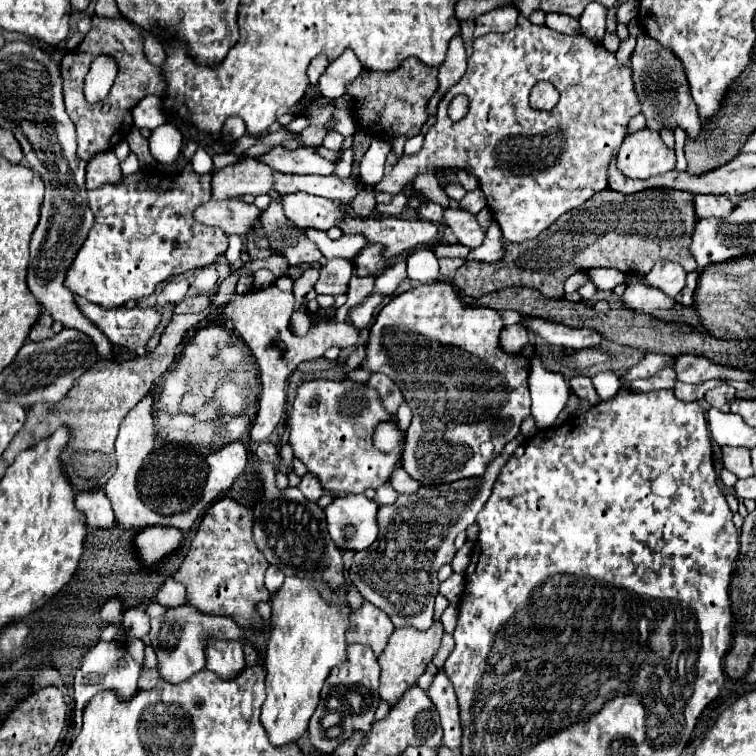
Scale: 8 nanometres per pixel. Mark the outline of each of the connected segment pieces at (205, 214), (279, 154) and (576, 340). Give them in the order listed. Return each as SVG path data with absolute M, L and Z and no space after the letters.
M238 198L232 200L208 200L196 210L196 222L206 226L216 226L226 234L244 236L258 224L260 208L254 204L244 204Z
M276 146L268 154L262 156L262 162L270 168L284 172L284 174L334 174L336 162L330 162L318 154L314 148L298 148L286 150Z
M526 318L524 320L536 334L540 334L548 344L560 348L594 348L602 344L602 336L590 328L568 328L562 324L552 324L540 318Z

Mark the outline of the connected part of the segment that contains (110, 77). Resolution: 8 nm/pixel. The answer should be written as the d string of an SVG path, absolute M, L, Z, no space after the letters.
M98 56L85 77L84 95L88 102L100 102L108 96L116 78L116 62L110 56Z

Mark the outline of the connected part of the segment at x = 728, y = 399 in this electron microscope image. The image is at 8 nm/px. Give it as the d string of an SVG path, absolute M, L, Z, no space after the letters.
M722 380L722 384L720 384L718 388L714 388L714 390L710 390L710 392L704 396L704 400L710 402L710 406L722 410L722 412L728 412L730 404L732 404L732 400L734 400L734 388L730 388L730 386Z

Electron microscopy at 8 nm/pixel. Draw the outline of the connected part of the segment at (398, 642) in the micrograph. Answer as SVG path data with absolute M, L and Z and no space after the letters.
M434 622L432 628L426 630L426 632L420 632L416 628L396 628L392 632L392 636L388 640L388 646L384 648L382 656L378 658L378 662L382 666L380 698L384 702L394 706L400 700L400 696L404 696L404 692L416 684L416 680L424 674L428 662L434 658L442 636L444 636L444 630L442 630L440 622Z

